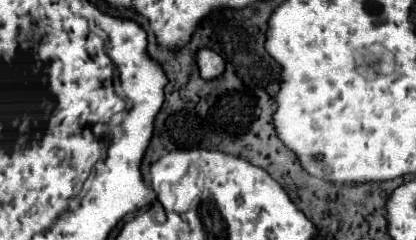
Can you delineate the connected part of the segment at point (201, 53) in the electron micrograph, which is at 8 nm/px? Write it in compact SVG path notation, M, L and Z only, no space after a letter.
M198 49L196 65L200 69L200 75L208 81L212 77L220 77L220 73L224 73L224 59L218 53L214 53L212 49Z

